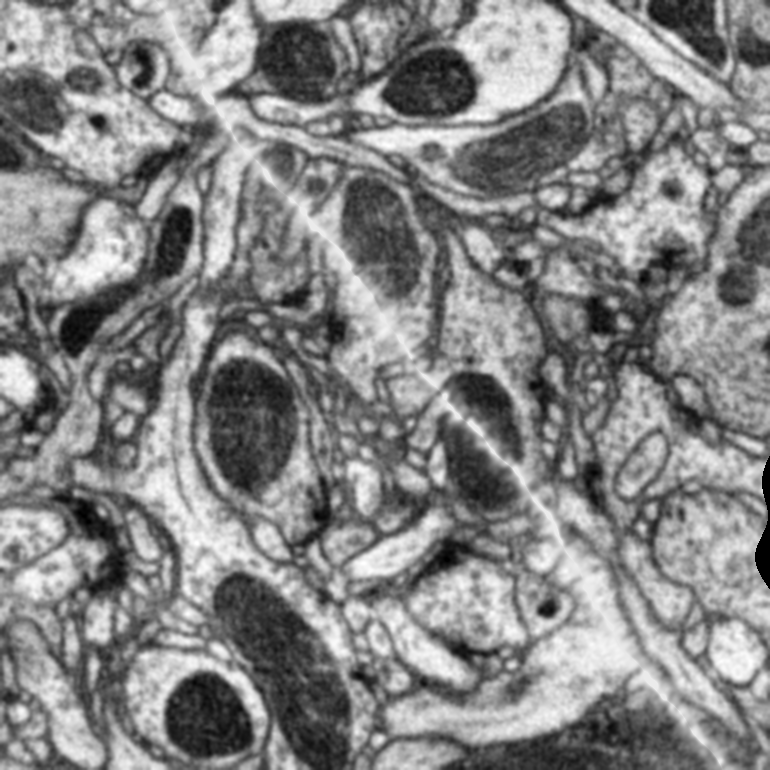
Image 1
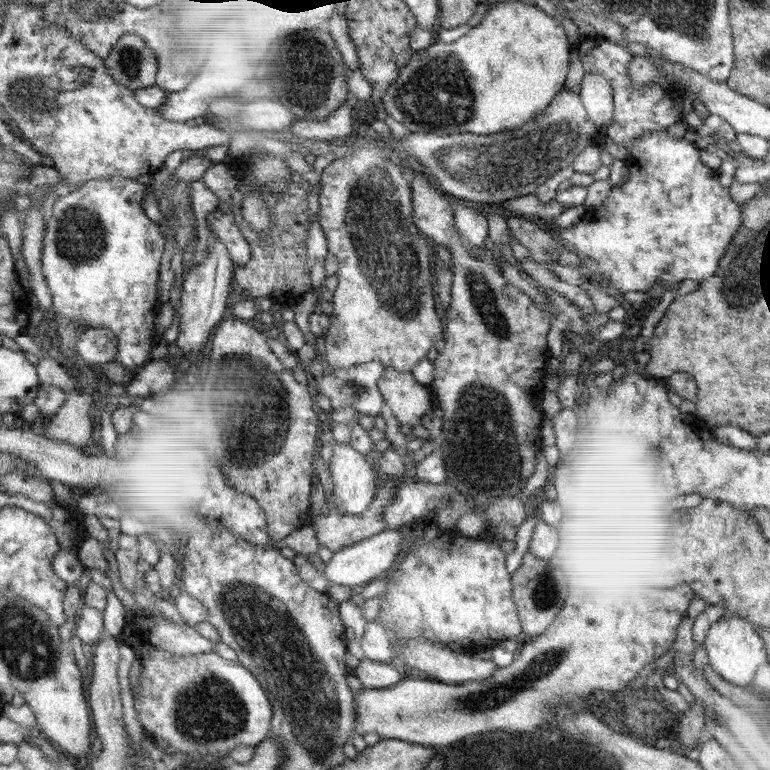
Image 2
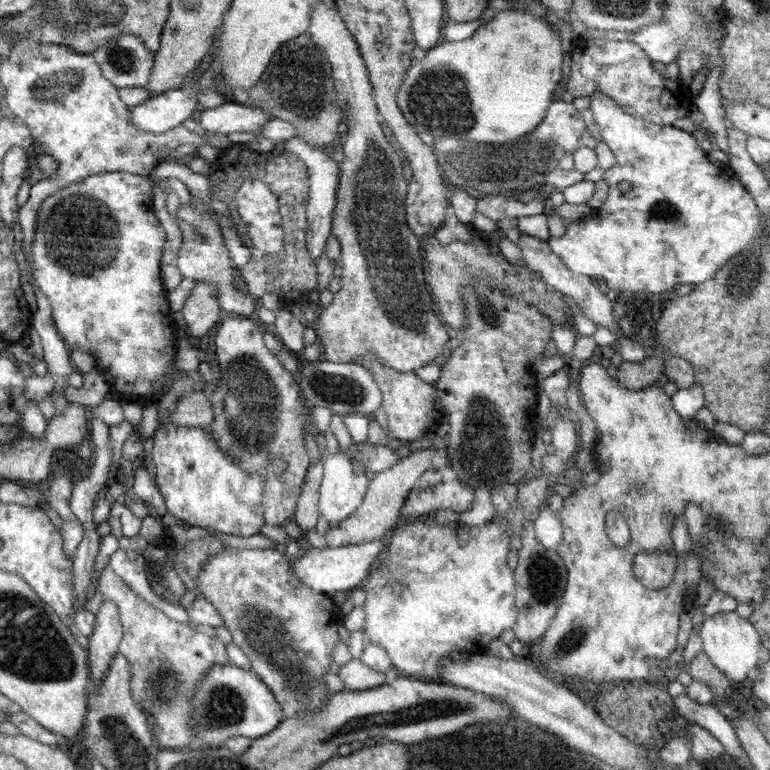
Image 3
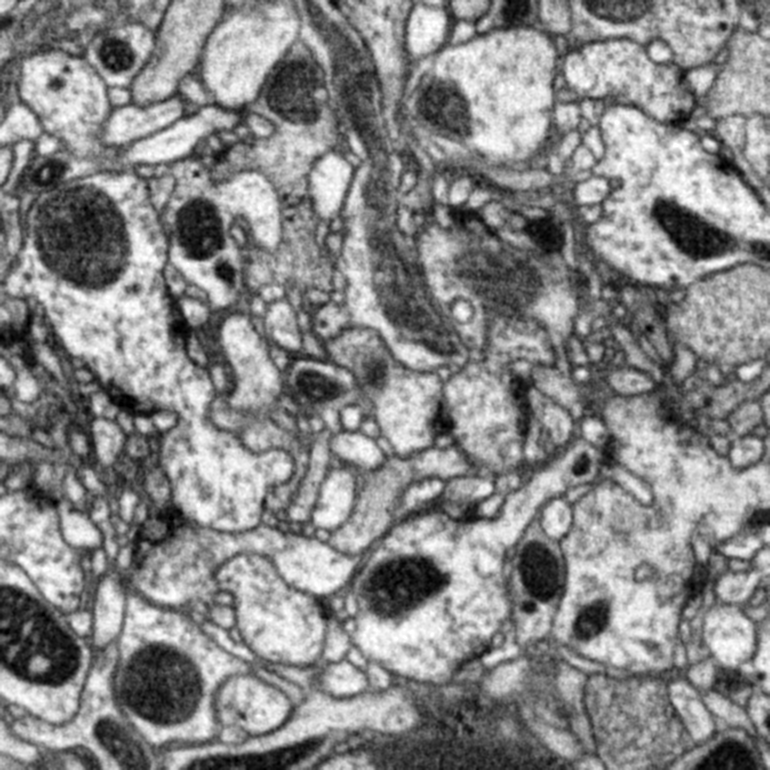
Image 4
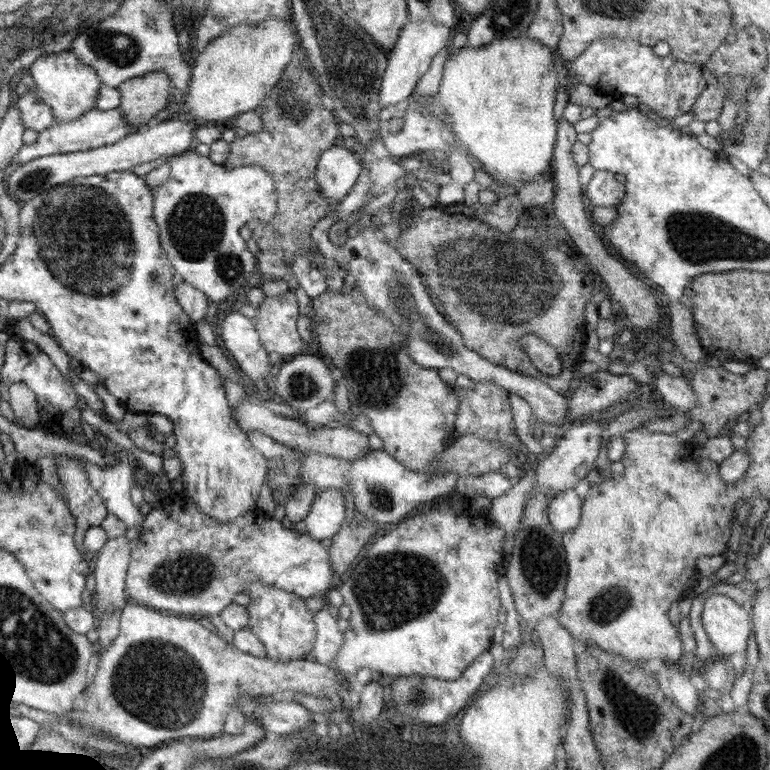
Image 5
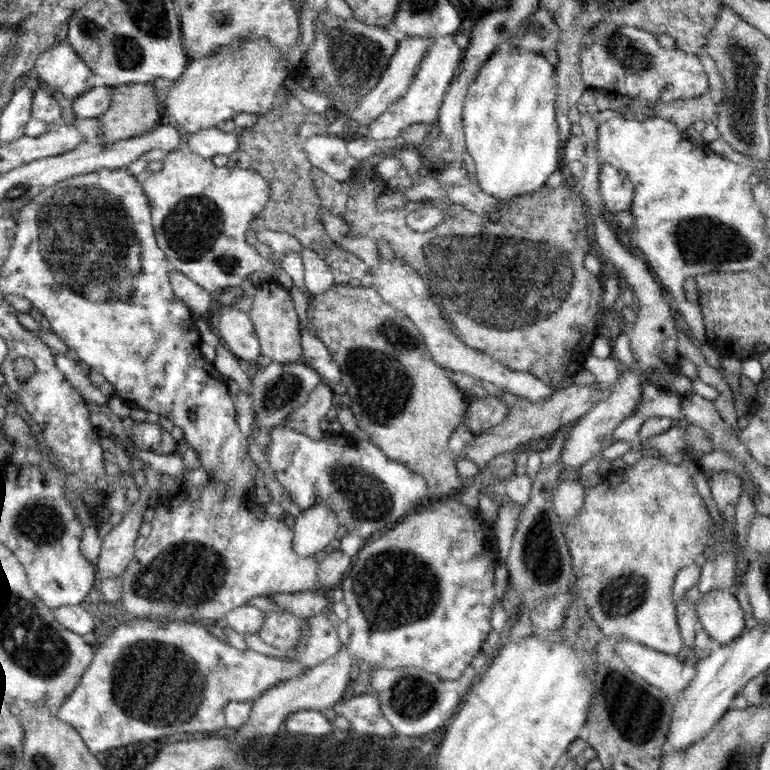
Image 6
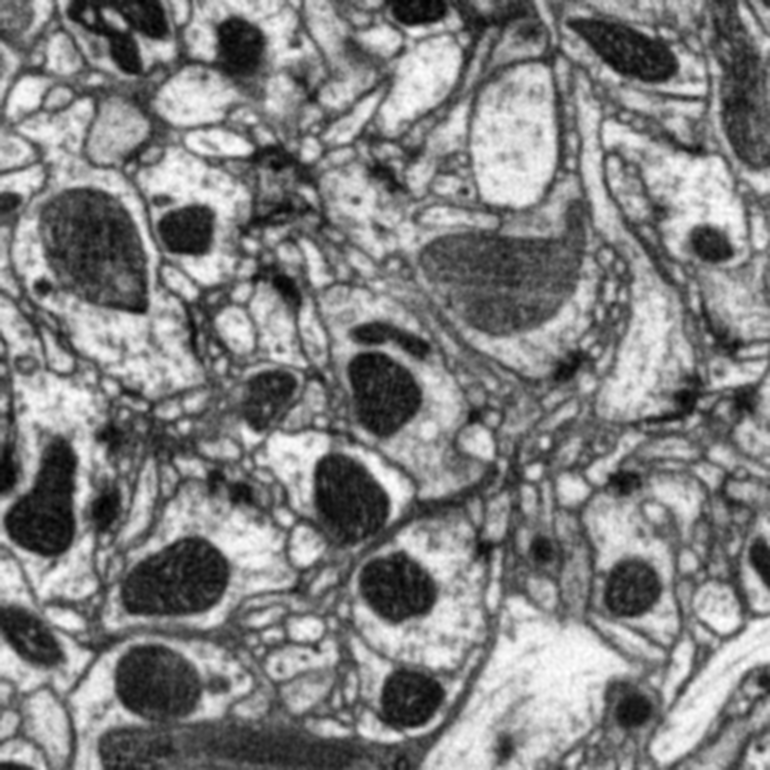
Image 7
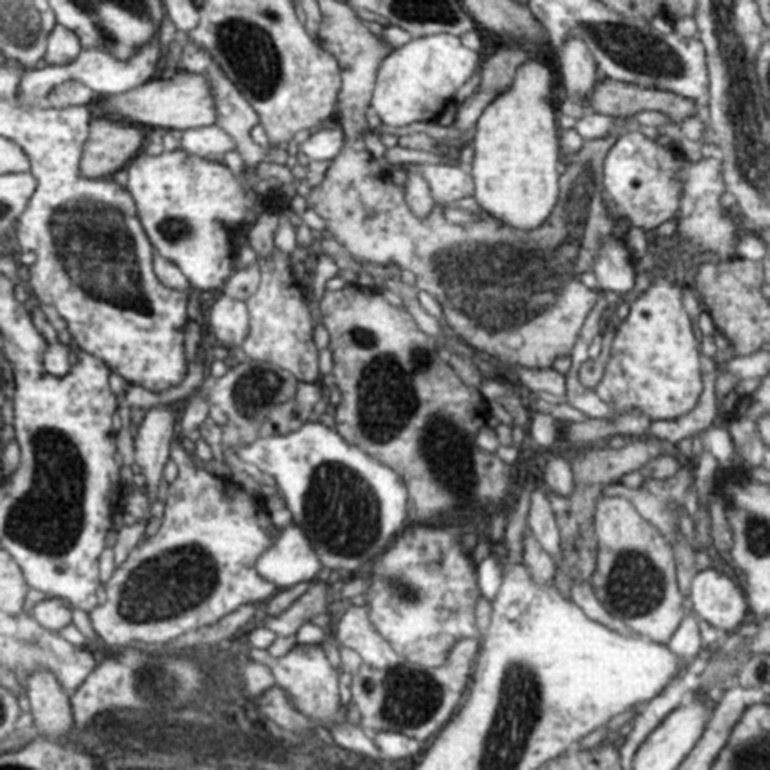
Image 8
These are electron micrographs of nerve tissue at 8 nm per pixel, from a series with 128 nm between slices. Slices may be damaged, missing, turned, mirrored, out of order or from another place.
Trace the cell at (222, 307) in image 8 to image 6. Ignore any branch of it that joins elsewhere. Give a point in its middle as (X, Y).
(235, 327)

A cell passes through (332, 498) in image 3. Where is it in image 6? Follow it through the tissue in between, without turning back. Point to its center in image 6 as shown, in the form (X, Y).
(316, 528)

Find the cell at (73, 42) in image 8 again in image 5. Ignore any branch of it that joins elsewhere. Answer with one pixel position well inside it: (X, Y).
(72, 88)

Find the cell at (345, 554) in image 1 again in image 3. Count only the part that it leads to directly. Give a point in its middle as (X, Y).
(384, 501)

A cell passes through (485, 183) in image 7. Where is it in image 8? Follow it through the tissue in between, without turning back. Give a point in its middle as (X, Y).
(516, 160)

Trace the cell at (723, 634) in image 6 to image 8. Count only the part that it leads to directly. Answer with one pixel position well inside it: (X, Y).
(716, 598)

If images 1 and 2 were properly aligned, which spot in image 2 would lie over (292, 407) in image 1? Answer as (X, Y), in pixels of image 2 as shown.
(289, 403)

